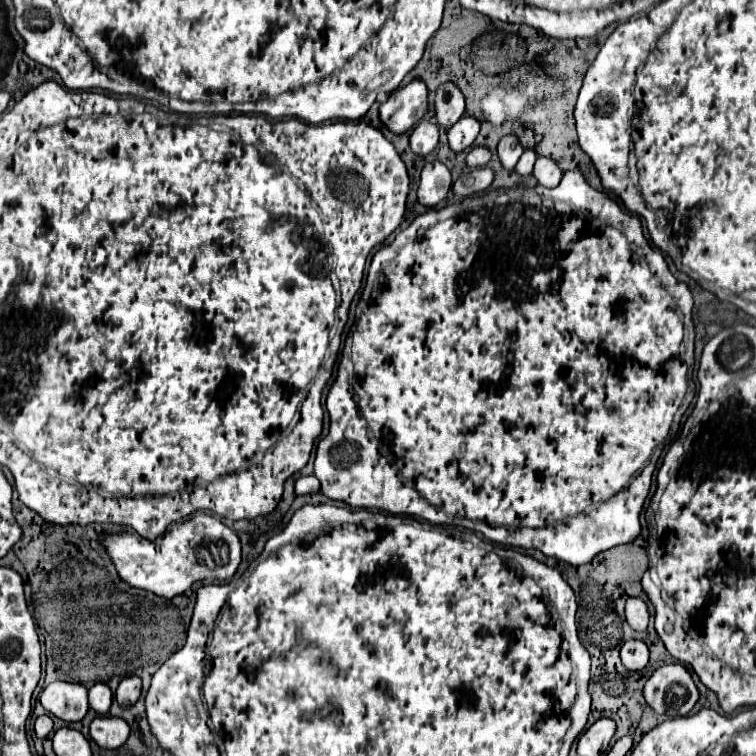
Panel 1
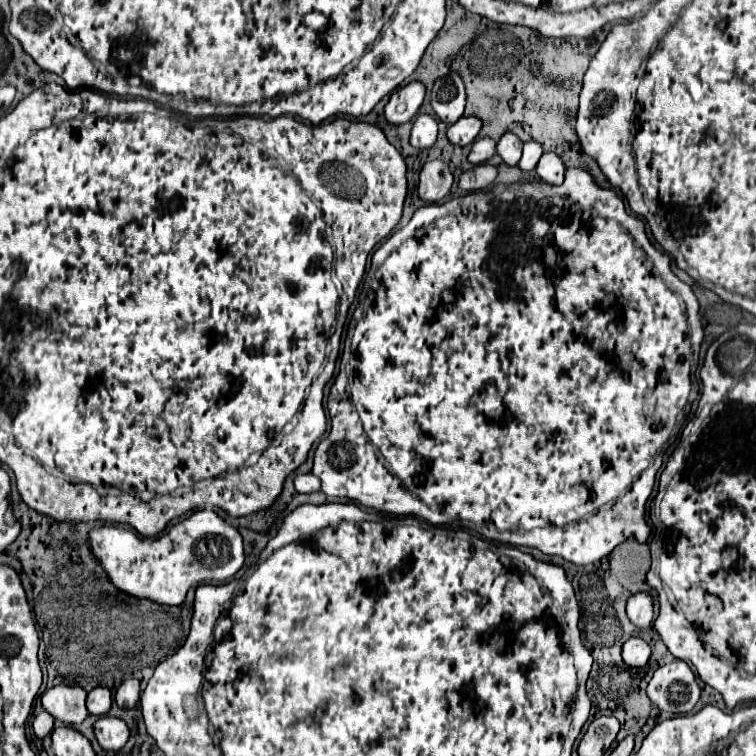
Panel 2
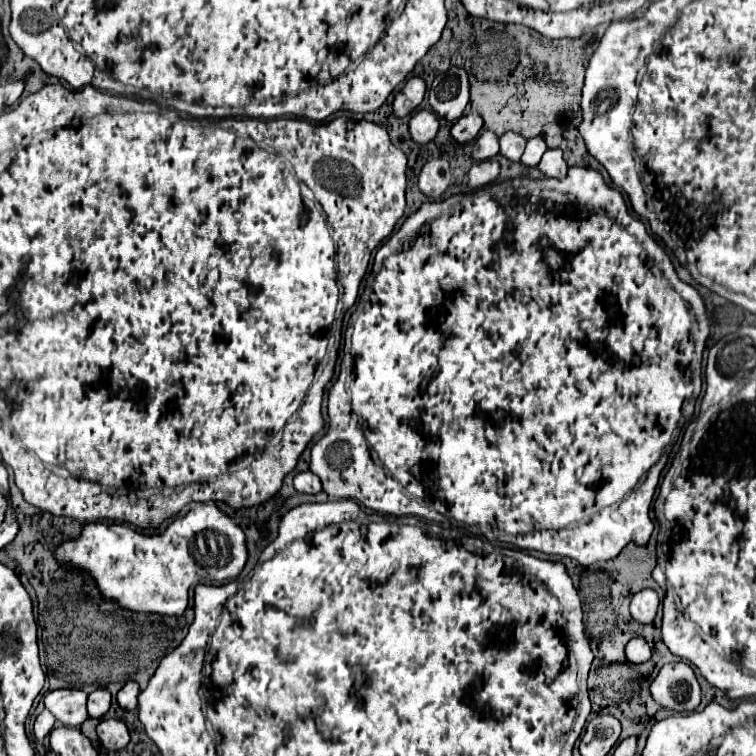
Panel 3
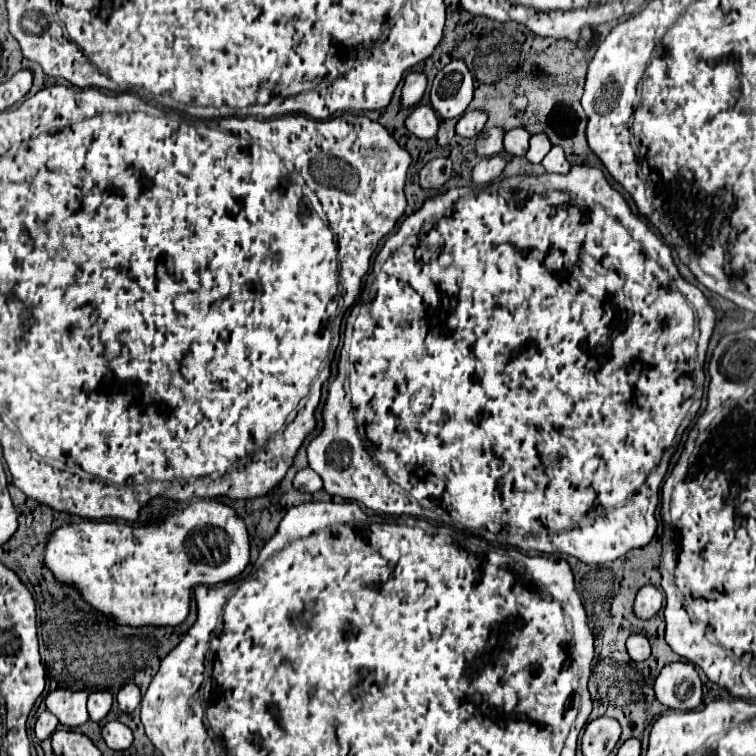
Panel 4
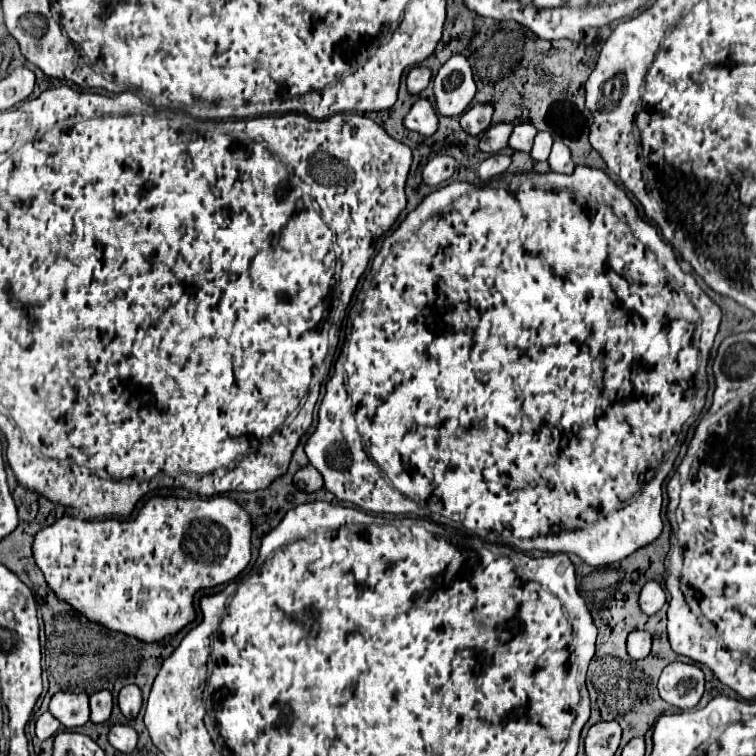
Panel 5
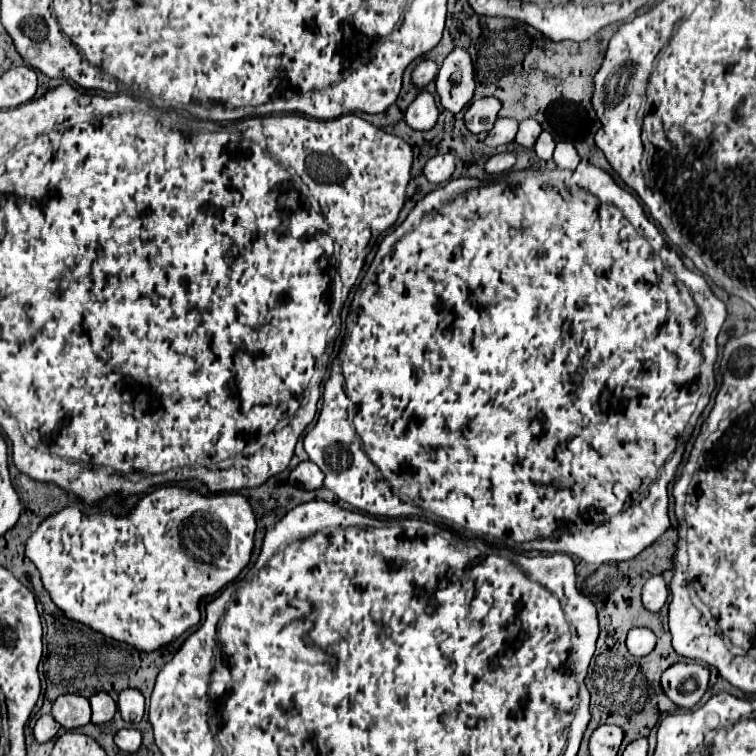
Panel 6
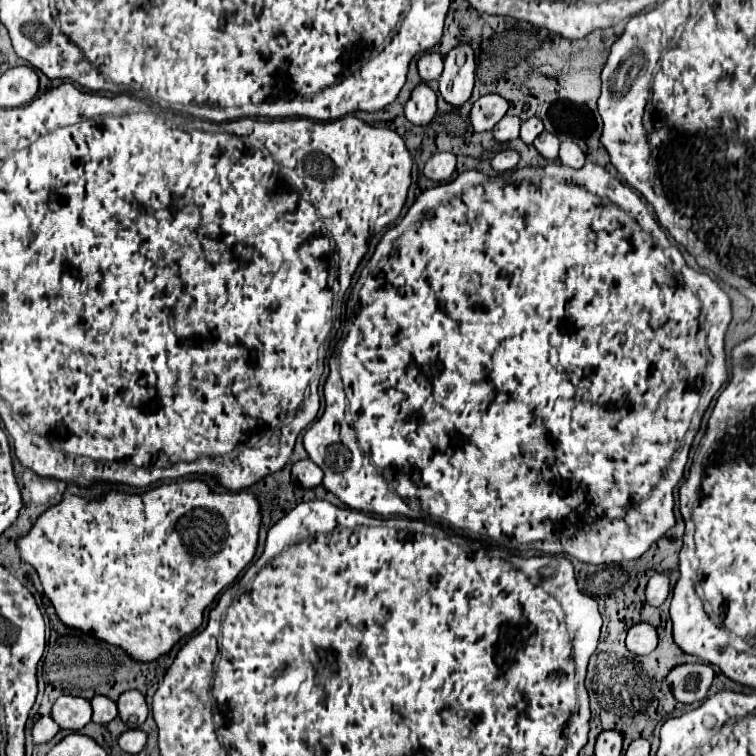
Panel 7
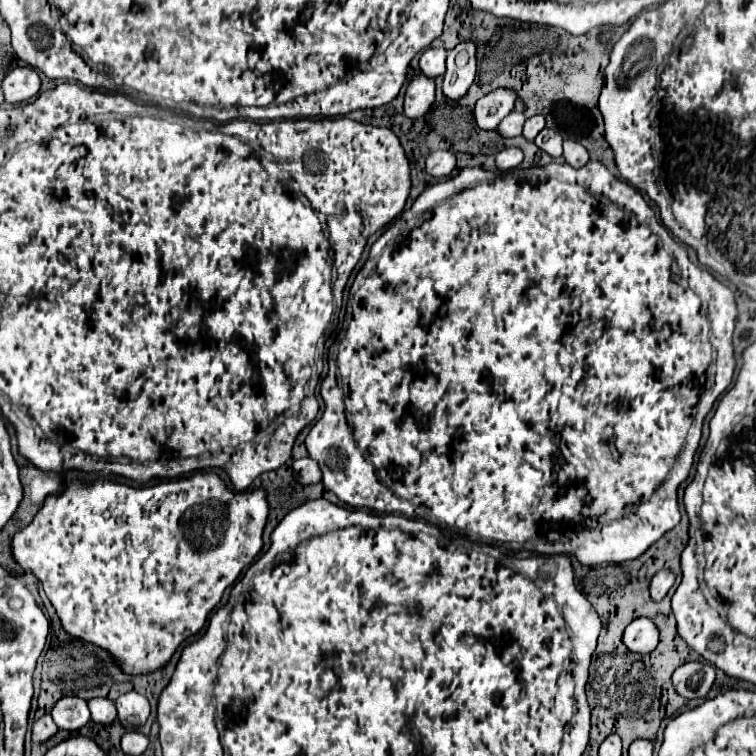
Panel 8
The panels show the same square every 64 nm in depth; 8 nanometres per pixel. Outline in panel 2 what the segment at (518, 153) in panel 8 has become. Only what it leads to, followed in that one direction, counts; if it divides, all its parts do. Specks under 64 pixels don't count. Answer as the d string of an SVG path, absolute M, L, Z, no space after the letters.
M480 164L468 172L464 172L460 176L460 188L466 192L476 192L476 190L484 190L486 186L490 186L496 178L498 170L492 164Z

